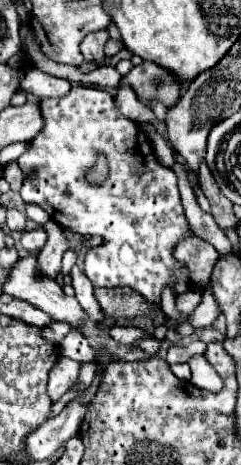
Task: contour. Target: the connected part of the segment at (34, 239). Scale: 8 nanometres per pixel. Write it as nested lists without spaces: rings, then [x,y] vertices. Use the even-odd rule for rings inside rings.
[[[38,226],[38,228],[22,234],[22,246],[28,252],[38,252],[44,244],[46,244],[46,230],[42,226]]]

